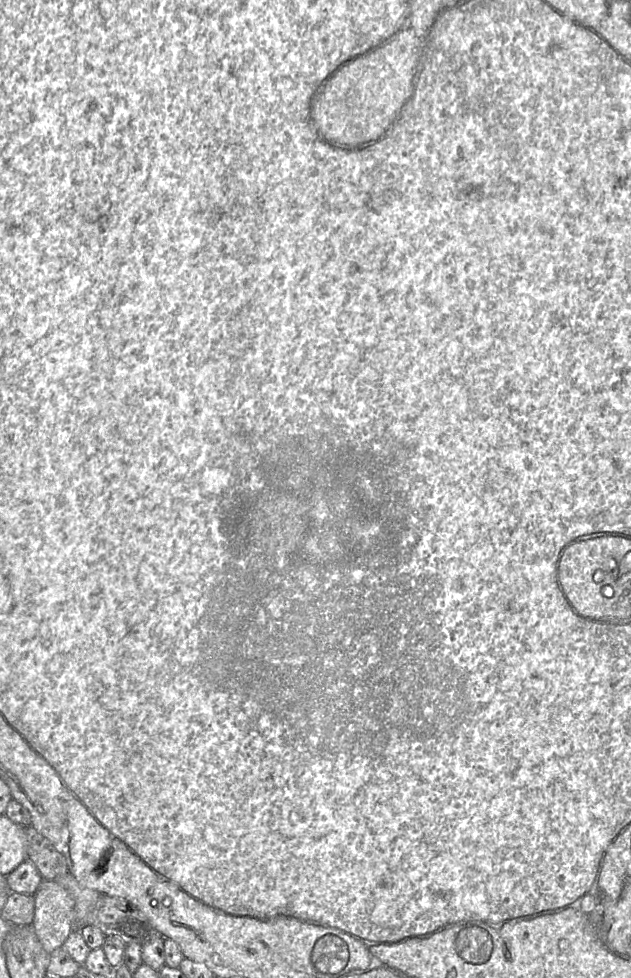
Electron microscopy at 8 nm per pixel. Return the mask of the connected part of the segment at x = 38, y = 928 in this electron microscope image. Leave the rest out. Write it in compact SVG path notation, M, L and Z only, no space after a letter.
M43 880L35 895L32 927L43 948L53 954L75 929L75 901L58 882Z

